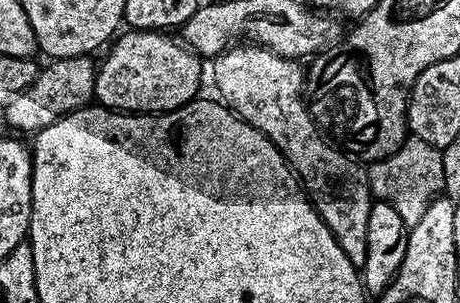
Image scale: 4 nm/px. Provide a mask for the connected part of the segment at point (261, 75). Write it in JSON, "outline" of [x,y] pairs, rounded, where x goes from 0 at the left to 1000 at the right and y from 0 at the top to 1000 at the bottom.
{"outline":[[[502,155],[463,191],[465,281],[476,307],[472,317],[526,396],[572,439],[604,488],[622,521],[624,545],[637,558],[639,581],[648,587],[674,673],[683,680],[713,762],[722,762],[730,802],[739,802],[739,828],[757,842],[757,868],[765,868],[783,894],[791,881],[791,842],[800,842],[800,710],[809,673],[798,561],[741,488],[724,492],[715,479],[720,469],[696,436],[676,363],[665,363],[665,347],[657,337],[661,228],[648,218],[654,211],[646,198],[602,188],[598,175],[567,155],[517,158],[526,155]]]}

